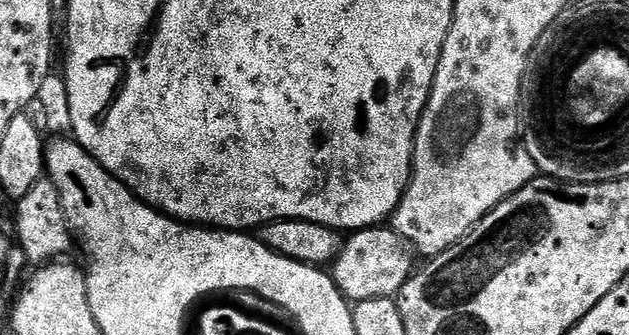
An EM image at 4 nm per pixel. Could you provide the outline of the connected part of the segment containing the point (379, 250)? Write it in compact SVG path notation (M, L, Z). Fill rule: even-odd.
M390 225L364 227L355 231L343 242L341 251L334 258L332 274L334 284L351 304L373 299L394 299L402 286L416 270L415 252L409 243Z

